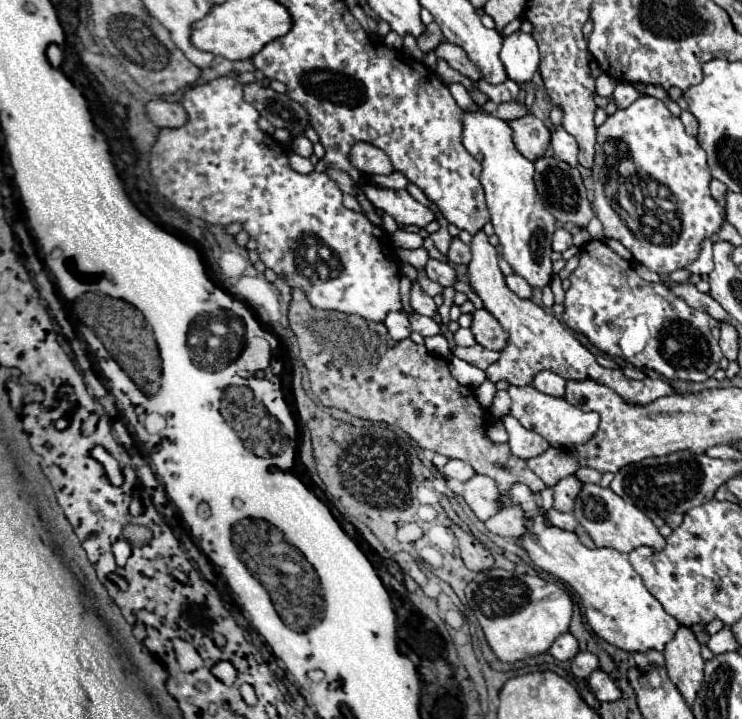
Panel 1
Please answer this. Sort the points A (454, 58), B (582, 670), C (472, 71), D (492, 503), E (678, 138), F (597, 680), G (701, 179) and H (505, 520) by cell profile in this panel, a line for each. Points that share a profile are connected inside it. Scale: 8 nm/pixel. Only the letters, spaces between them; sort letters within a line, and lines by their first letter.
A C
B
D
E G
F
H

